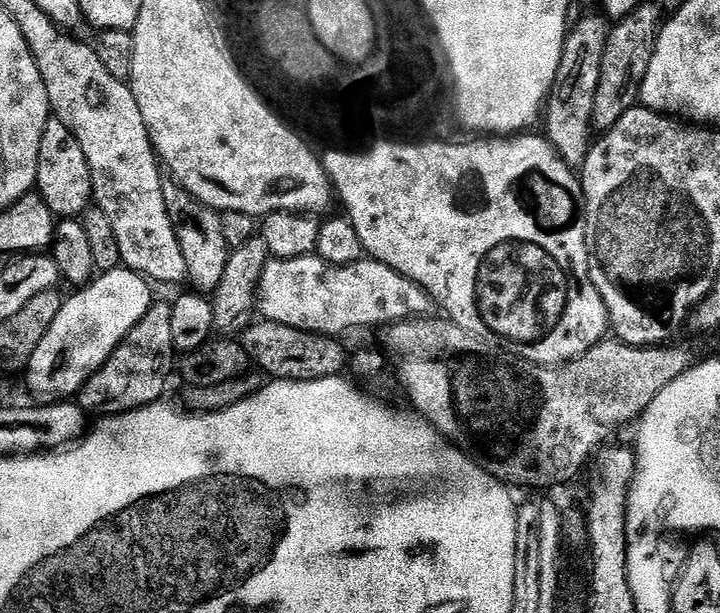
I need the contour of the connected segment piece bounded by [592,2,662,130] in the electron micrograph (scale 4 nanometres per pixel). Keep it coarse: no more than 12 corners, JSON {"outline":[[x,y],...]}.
{"outline":[[642,2],[611,25],[593,125],[637,107],[662,19]]}

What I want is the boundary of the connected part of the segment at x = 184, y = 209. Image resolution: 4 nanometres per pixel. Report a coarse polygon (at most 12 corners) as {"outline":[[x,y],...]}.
{"outline":[[184,189],[163,197],[187,283],[212,294],[230,253],[220,215]]}

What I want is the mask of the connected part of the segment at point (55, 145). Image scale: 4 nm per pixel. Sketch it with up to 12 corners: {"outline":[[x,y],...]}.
{"outline":[[49,119],[35,191],[56,218],[80,218],[93,203],[78,138]]}

